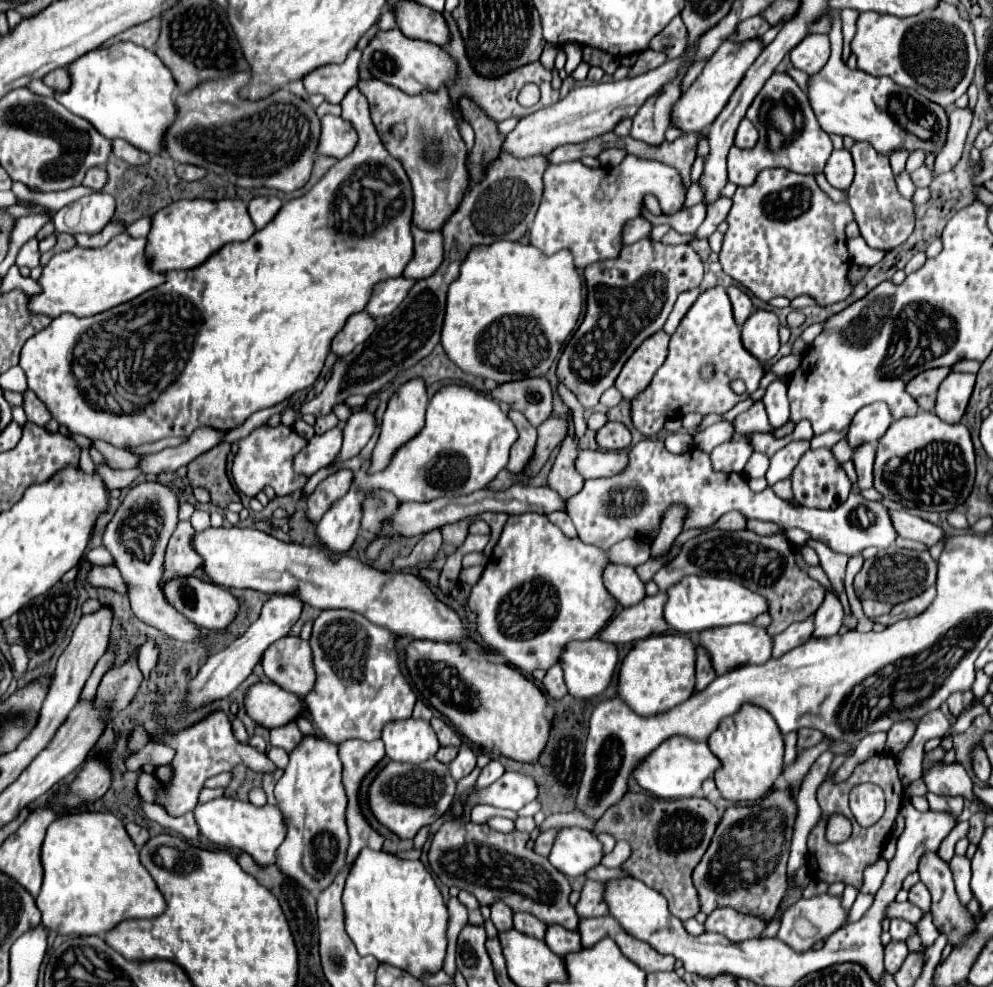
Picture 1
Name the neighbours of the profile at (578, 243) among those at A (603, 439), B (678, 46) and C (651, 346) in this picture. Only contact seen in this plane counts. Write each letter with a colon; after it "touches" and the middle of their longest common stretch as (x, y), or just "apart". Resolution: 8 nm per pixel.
A: apart
B: apart
C: apart

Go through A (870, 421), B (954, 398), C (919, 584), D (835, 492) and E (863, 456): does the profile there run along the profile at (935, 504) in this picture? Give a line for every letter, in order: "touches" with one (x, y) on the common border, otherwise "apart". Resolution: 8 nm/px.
A: touches (885, 431)
B: touches (943, 420)
C: apart
D: apart
E: touches (873, 464)

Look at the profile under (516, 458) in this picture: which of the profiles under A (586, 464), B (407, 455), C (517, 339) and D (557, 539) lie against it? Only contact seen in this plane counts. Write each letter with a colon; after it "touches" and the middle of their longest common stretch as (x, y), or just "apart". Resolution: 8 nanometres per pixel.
A: apart
B: touches (515, 442)
C: apart
D: apart

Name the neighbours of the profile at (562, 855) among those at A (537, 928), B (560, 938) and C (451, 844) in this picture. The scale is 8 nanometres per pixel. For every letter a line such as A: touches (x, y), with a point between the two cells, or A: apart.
A: apart
B: apart
C: touches (557, 869)

